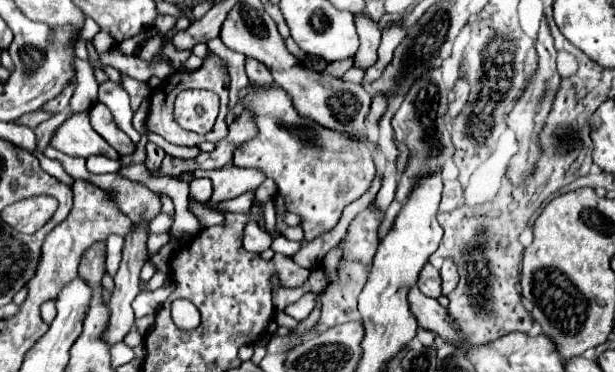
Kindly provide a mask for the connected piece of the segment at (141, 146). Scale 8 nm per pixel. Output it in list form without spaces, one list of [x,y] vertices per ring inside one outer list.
[[[146,134],[141,135],[140,142],[135,150],[135,152],[131,155],[122,156],[122,164],[124,166],[129,166],[133,164],[143,164],[146,159],[146,151],[145,146],[149,142]]]

